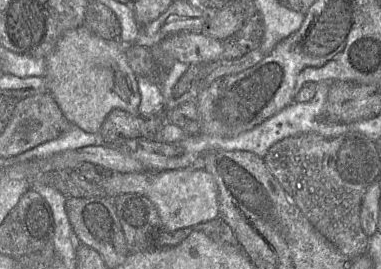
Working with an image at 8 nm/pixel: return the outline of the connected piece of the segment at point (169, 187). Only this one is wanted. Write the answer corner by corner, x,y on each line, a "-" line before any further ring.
189,168
149,173
146,197
154,204
163,226
168,231
190,227
219,218
218,187
205,169

